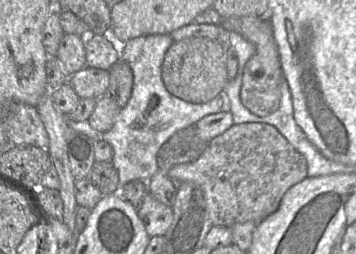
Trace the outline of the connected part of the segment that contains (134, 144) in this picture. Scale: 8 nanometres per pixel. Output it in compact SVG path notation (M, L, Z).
M169 34L147 35L127 41L121 60L125 61L132 69L133 90L129 101L126 106L121 109L116 118L115 124L109 131L103 133L93 129L88 120L80 122L68 120L70 128L87 135L95 141L101 141L104 139L112 146L114 151L112 164L118 172L119 193L120 188L129 181L134 179L148 181L159 171L156 160L157 152L162 144L177 131L188 126L194 126L196 122L207 115L230 111L230 100L224 90L219 92L213 99L203 104L186 102L167 91L162 79L162 64L165 54L174 42L175 41Z

